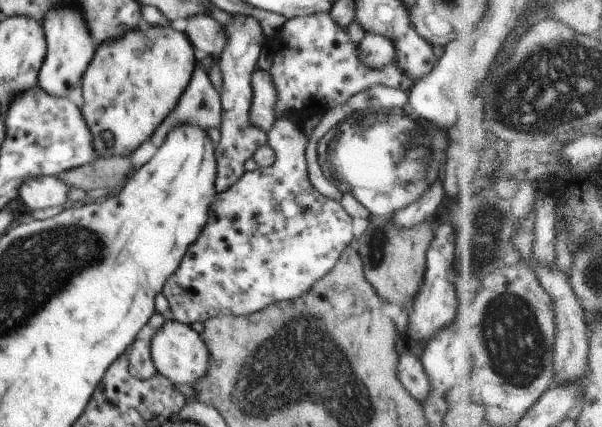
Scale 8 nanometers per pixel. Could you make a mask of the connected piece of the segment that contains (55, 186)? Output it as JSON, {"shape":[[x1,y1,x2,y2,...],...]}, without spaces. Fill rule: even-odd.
{"shape":[[54,176,27,179,19,191,28,212,37,208,51,208,64,205,68,200,70,186]]}

